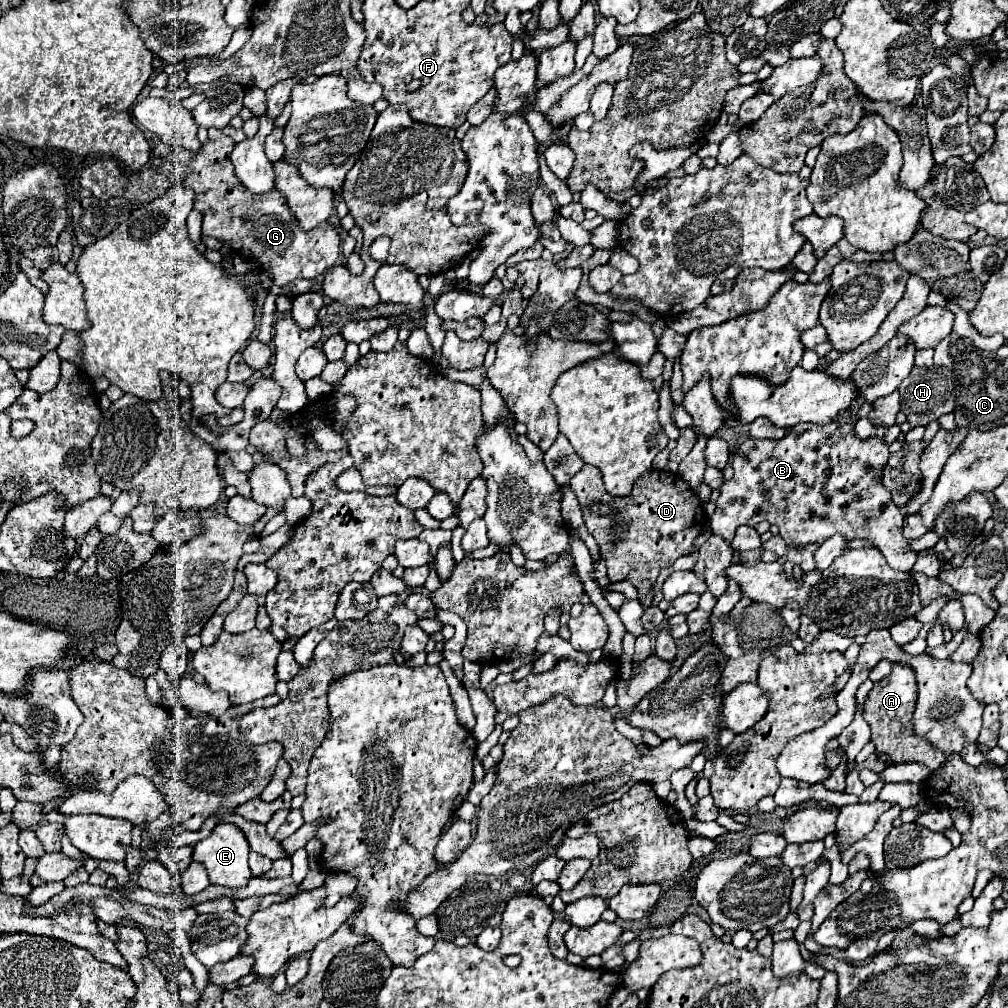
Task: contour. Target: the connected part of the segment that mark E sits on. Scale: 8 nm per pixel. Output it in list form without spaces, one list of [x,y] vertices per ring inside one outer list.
[[[217,824],[209,838],[205,838],[205,840],[201,840],[201,842],[197,842],[193,846],[193,860],[207,868],[211,884],[239,888],[239,886],[245,886],[249,882],[249,878],[251,878],[251,870],[249,870],[249,864],[247,864],[249,852],[251,852],[249,842],[247,842],[247,838],[243,836],[243,832],[237,826]]]

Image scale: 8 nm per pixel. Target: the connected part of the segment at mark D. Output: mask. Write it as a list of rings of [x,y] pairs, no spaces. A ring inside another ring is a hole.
[[[585,464],[569,482],[575,492],[585,526],[597,540],[601,556],[607,562],[607,576],[611,582],[629,580],[639,590],[639,602],[647,608],[651,604],[651,586],[655,584],[659,570],[673,566],[675,560],[687,554],[693,540],[705,528],[705,514],[701,512],[701,500],[677,474],[667,470],[647,470],[637,478],[629,496],[611,496],[601,480],[601,472]]]

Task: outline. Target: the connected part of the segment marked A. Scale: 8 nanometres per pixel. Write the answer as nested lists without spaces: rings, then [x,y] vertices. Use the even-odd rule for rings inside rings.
[[[895,664],[891,674],[885,680],[879,680],[873,684],[873,690],[867,694],[867,700],[863,704],[863,716],[867,718],[867,724],[871,726],[871,742],[875,744],[875,750],[879,754],[887,754],[891,762],[917,762],[927,766],[929,770],[937,770],[945,756],[929,746],[925,740],[913,736],[911,728],[911,718],[913,718],[913,708],[917,700],[917,682],[915,674],[909,666]]]

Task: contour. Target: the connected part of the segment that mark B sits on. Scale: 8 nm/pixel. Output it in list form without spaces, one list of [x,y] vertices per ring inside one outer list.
[[[853,402],[853,406],[849,406],[841,418],[835,418],[827,426],[797,424],[789,428],[789,434],[785,434],[781,440],[745,440],[731,456],[735,474],[721,486],[717,508],[711,516],[713,534],[725,538],[725,542],[731,542],[737,526],[755,526],[761,520],[769,520],[769,524],[779,528],[779,536],[789,542],[789,546],[821,546],[833,534],[841,534],[845,538],[861,538],[879,548],[893,570],[909,572],[917,560],[917,554],[907,550],[909,540],[901,536],[903,514],[893,504],[889,490],[881,482],[883,466],[891,452],[881,438],[871,436],[861,440],[855,434],[857,410],[859,402]]]

